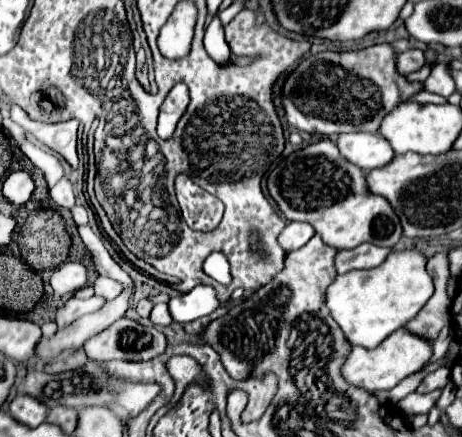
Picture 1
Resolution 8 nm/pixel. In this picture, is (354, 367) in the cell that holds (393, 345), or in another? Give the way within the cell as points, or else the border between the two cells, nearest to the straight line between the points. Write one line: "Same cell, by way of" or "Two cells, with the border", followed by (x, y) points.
Same cell, by way of (375, 365)

